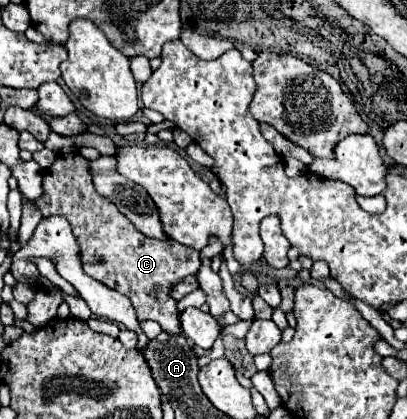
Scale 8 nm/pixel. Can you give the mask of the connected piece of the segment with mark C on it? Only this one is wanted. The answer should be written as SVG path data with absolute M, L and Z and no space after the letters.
M71 151L59 155L57 161L45 171L43 187L45 195L35 203L39 205L43 217L61 215L71 223L73 235L81 245L85 273L129 297L137 311L137 319L157 321L165 333L179 335L179 311L177 303L169 297L169 289L177 283L177 279L197 273L197 267L201 267L199 253L193 251L193 247L185 247L173 239L149 239L137 231L135 225L125 219L117 207L113 207L113 203L97 195L87 169L87 159L79 153Z

